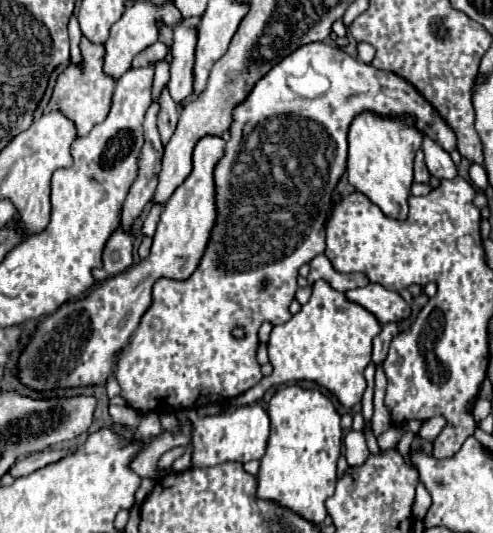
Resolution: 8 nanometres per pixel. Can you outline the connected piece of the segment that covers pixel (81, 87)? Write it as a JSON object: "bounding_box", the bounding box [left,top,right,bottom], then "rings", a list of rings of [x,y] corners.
{"bounding_box":[48,36,114,136],"rings":[[[86,36],[80,42],[80,50],[84,56],[84,70],[78,70],[78,66],[70,66],[60,74],[52,100],[48,104],[48,110],[62,110],[70,120],[76,122],[78,136],[86,136],[96,124],[100,124],[112,106],[112,92],[114,92],[114,78],[104,74],[104,44],[94,44]]]}

